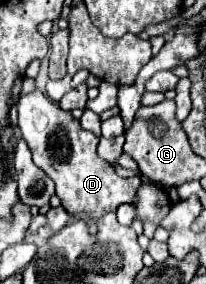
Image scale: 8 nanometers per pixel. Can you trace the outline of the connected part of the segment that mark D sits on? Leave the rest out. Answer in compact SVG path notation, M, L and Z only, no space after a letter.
M35 89L31 95L23 95L17 101L19 109L19 129L27 141L33 163L53 179L57 187L57 197L63 201L63 207L75 217L101 217L109 211L115 211L121 203L135 203L135 191L141 185L139 177L119 177L111 165L97 157L97 143L91 131L81 129L79 121L71 117L69 111L63 111L57 103L47 99L41 91Z

